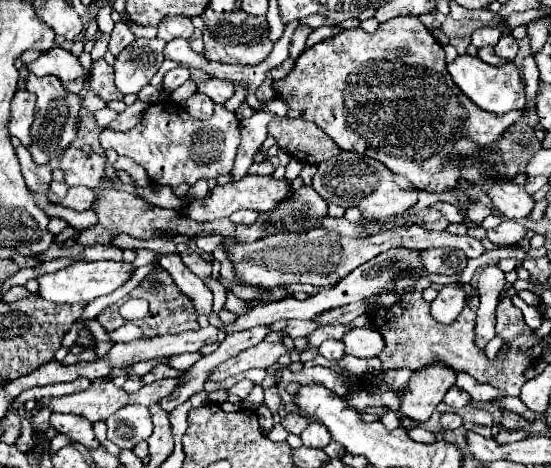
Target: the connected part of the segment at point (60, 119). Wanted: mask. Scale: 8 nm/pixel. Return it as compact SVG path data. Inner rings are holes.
M30 74L28 90L38 96L36 108L40 110L40 144L32 144L30 154L36 164L48 164L52 158L60 158L62 152L74 142L74 138L76 138L74 124L76 124L76 116L80 114L82 98L64 90L62 82L54 76L38 78L38 76Z

